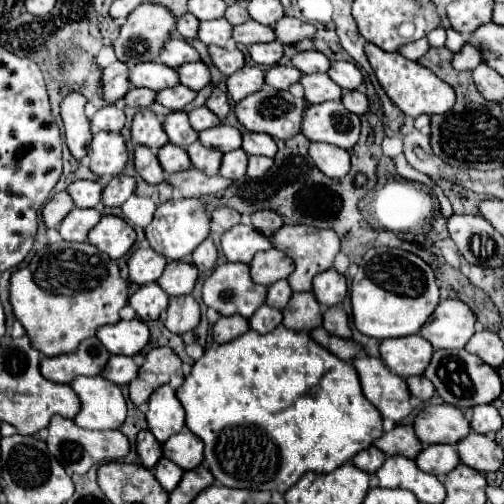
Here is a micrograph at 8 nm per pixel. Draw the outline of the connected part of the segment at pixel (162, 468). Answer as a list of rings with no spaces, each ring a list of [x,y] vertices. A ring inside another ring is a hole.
[[[161,458],[159,464],[155,466],[155,478],[159,480],[159,484],[167,490],[167,492],[173,492],[175,486],[181,482],[183,478],[183,468],[179,468],[175,462],[167,460],[167,458]]]

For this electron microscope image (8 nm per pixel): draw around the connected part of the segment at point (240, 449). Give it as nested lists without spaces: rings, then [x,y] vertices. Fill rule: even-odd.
[[[279,324],[273,332],[263,334],[263,336],[259,332],[255,332],[255,330],[249,330],[249,332],[245,332],[243,336],[239,336],[239,338],[231,340],[231,342],[207,348],[205,354],[193,364],[191,374],[185,376],[185,382],[177,390],[177,398],[185,408],[185,414],[187,414],[185,424],[187,424],[187,428],[205,442],[205,462],[209,464],[211,474],[215,476],[215,480],[219,480],[223,486],[229,486],[229,488],[277,490],[277,492],[283,494],[305,472],[331,472],[337,466],[341,466],[345,460],[353,458],[357,452],[369,448],[383,434],[383,426],[381,426],[383,418],[375,410],[375,406],[371,406],[371,402],[367,402],[367,398],[363,398],[363,392],[361,392],[361,386],[359,386],[359,378],[357,378],[357,372],[355,372],[353,364],[335,358],[335,354],[331,354],[329,350],[323,350],[323,346],[319,346],[307,332],[291,330],[291,328],[285,328],[283,324]]]

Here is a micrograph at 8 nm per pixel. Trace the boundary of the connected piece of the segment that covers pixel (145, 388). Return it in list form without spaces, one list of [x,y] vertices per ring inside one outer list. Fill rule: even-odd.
[[[151,348],[145,356],[145,364],[139,368],[137,378],[129,384],[129,398],[135,406],[141,406],[149,400],[151,392],[157,390],[163,382],[169,382],[173,374],[181,370],[181,358],[169,348]]]

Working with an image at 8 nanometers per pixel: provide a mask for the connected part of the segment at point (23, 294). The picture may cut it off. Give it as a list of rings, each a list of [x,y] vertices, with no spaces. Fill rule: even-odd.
[[[59,242],[37,252],[27,268],[19,268],[11,274],[9,302],[13,306],[15,318],[27,330],[31,344],[45,356],[59,356],[73,352],[81,340],[95,336],[97,328],[103,324],[119,322],[119,310],[129,300],[129,284],[121,278],[119,266],[103,254],[103,260],[95,246],[89,242]]]

